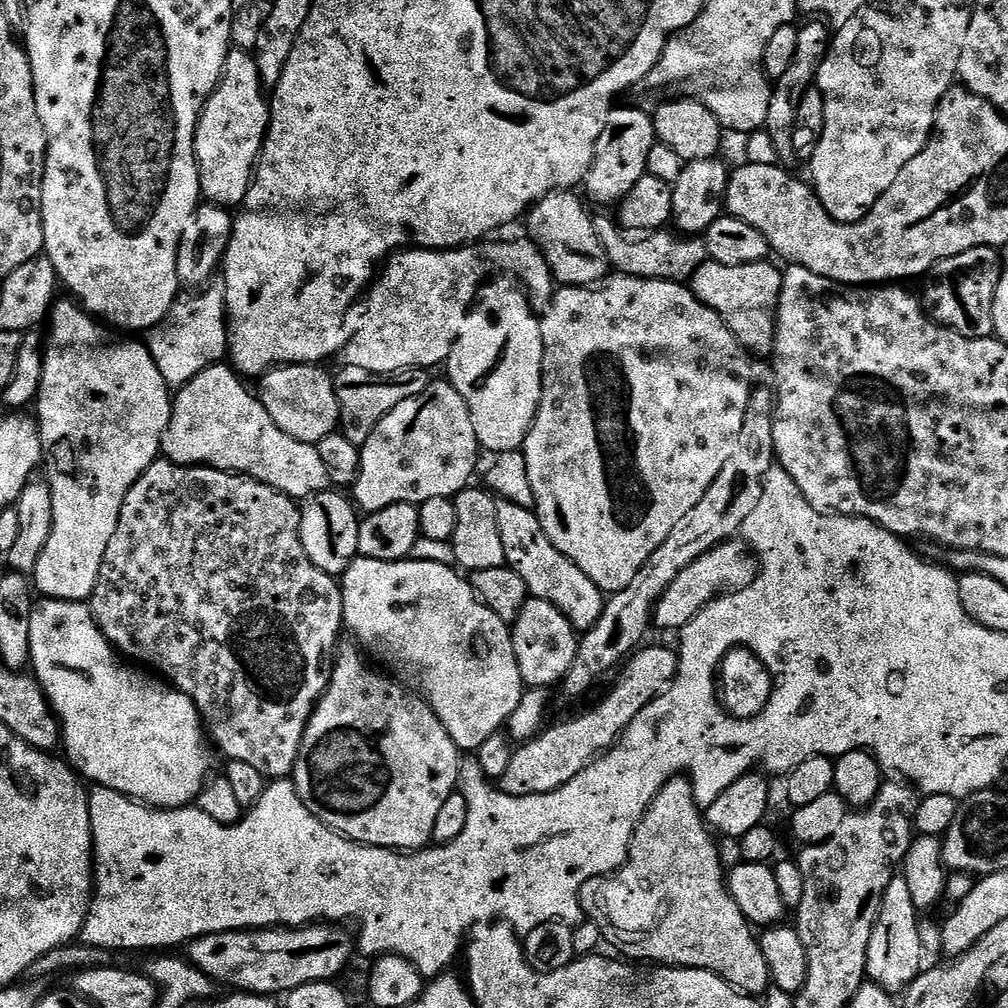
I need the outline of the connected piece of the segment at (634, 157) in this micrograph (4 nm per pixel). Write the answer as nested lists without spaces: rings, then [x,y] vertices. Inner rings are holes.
[[[613,107],[606,118],[606,126],[594,146],[594,158],[586,177],[588,192],[600,204],[619,205],[634,186],[647,173],[646,158],[650,158],[650,150],[658,143],[656,127],[652,124],[652,116],[640,108]]]

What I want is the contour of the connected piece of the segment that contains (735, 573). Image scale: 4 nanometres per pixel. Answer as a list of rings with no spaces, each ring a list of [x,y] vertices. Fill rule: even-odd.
[[[736,542],[719,544],[714,550],[698,558],[686,570],[682,570],[682,574],[678,574],[674,582],[670,582],[666,594],[662,594],[662,598],[656,603],[654,624],[657,629],[684,628],[717,596],[752,584],[758,575],[757,561],[739,543],[737,544]]]

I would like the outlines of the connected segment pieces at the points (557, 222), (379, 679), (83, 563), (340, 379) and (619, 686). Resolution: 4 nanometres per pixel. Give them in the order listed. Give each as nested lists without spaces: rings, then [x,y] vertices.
[[[557,190],[532,205],[526,216],[529,232],[527,235],[544,255],[544,261],[557,285],[587,288],[599,285],[609,275],[610,265],[597,225],[593,218],[591,220],[588,217],[583,202],[576,194],[572,190]]]
[[[341,643],[335,653],[334,661],[336,665],[331,665],[328,677],[328,687],[324,690],[316,709],[312,711],[312,717],[308,720],[308,725],[304,731],[304,737],[300,743],[296,765],[292,768],[290,777],[292,787],[296,789],[296,796],[332,832],[337,832],[347,840],[353,840],[356,844],[365,844],[371,848],[390,848],[405,854],[413,850],[423,850],[432,844],[434,834],[434,822],[438,819],[440,807],[446,803],[446,798],[450,798],[458,788],[460,783],[460,761],[462,759],[462,749],[450,738],[450,734],[442,726],[442,722],[432,712],[428,701],[419,695],[407,692],[400,684],[395,684],[392,680],[387,680],[384,676],[379,676],[376,672],[371,672],[364,665],[365,657],[361,649],[355,643]]]
[[[60,298],[52,305],[50,323],[47,325],[47,328],[49,327],[48,340],[46,336],[40,393],[36,395],[34,401],[34,409],[36,408],[34,416],[40,425],[40,441],[44,451],[42,464],[45,469],[48,467],[46,483],[48,489],[52,491],[52,509],[54,510],[54,526],[50,530],[50,538],[46,538],[46,546],[38,558],[38,566],[34,573],[34,588],[41,597],[49,600],[88,602],[91,601],[94,586],[98,582],[98,570],[102,570],[102,558],[106,554],[106,546],[110,546],[110,538],[114,538],[114,530],[118,530],[118,518],[126,494],[132,489],[134,482],[138,482],[142,473],[161,455],[160,443],[170,422],[173,397],[170,395],[168,383],[164,381],[162,374],[158,374],[158,366],[154,366],[154,358],[148,353],[148,349],[143,343],[107,344],[109,329],[103,323],[93,319],[79,303],[73,302],[71,299],[68,300]]]
[[[341,367],[340,373],[335,373],[334,383],[336,385],[336,397],[338,398],[338,410],[340,411],[339,435],[344,436],[350,442],[362,446],[370,434],[374,434],[374,426],[398,402],[406,402],[406,398],[414,398],[422,394],[430,383],[429,373],[423,368],[405,368],[402,372],[391,372],[390,374],[374,374],[357,368]]]
[[[641,647],[619,669],[618,675],[620,677],[617,678],[616,685],[609,690],[608,697],[605,700],[598,701],[589,712],[582,713],[577,720],[568,720],[565,724],[554,725],[553,728],[551,726],[545,727],[535,740],[521,743],[513,751],[505,773],[498,778],[500,791],[511,796],[533,796],[534,794],[553,792],[562,786],[566,786],[566,782],[570,782],[570,778],[582,774],[584,767],[591,764],[596,757],[603,756],[620,739],[620,735],[630,726],[630,722],[634,718],[638,718],[638,714],[642,714],[642,710],[646,710],[646,706],[650,706],[650,702],[658,699],[668,689],[668,685],[676,679],[677,653],[673,649],[671,652],[668,648],[648,647]]]

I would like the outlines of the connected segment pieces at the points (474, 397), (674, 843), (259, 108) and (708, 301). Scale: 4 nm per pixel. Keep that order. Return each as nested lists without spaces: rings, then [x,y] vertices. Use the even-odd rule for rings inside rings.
[[[493,279],[480,289],[475,304],[468,310],[468,317],[462,322],[462,328],[446,361],[446,379],[462,394],[474,422],[474,434],[481,449],[486,453],[518,452],[523,449],[524,439],[532,428],[538,414],[542,396],[542,336],[540,316],[532,313],[533,305],[527,295],[511,279]]]
[[[677,778],[666,782],[666,786],[662,786],[659,794],[652,799],[652,805],[646,810],[646,814],[641,818],[634,830],[632,845],[628,848],[628,860],[626,863],[609,875],[599,876],[583,884],[580,887],[580,905],[584,908],[585,917],[598,926],[598,930],[603,936],[603,943],[605,945],[613,944],[621,952],[617,952],[621,957],[627,958],[632,962],[640,962],[636,960],[653,960],[651,963],[656,966],[710,970],[714,974],[718,974],[724,981],[732,985],[733,988],[738,988],[741,992],[747,992],[749,996],[760,998],[767,993],[770,987],[766,958],[762,958],[760,942],[753,925],[748,923],[748,919],[738,910],[734,898],[728,893],[726,887],[726,868],[720,865],[720,852],[716,849],[715,842],[717,843],[706,823],[705,817],[702,815],[701,805],[696,803],[696,798],[692,794],[691,783],[684,778]]]
[[[229,51],[222,66],[220,81],[216,89],[208,95],[208,101],[200,111],[200,121],[196,124],[194,154],[200,175],[200,195],[207,203],[229,210],[239,209],[243,205],[268,133],[269,111],[270,100],[264,85],[260,82],[255,55],[251,51]]]
[[[706,259],[694,270],[690,287],[706,307],[720,315],[724,325],[736,335],[741,348],[752,354],[768,354],[772,352],[772,343],[776,341],[776,307],[780,304],[783,281],[783,271],[779,267],[776,269],[772,262],[727,268]]]

